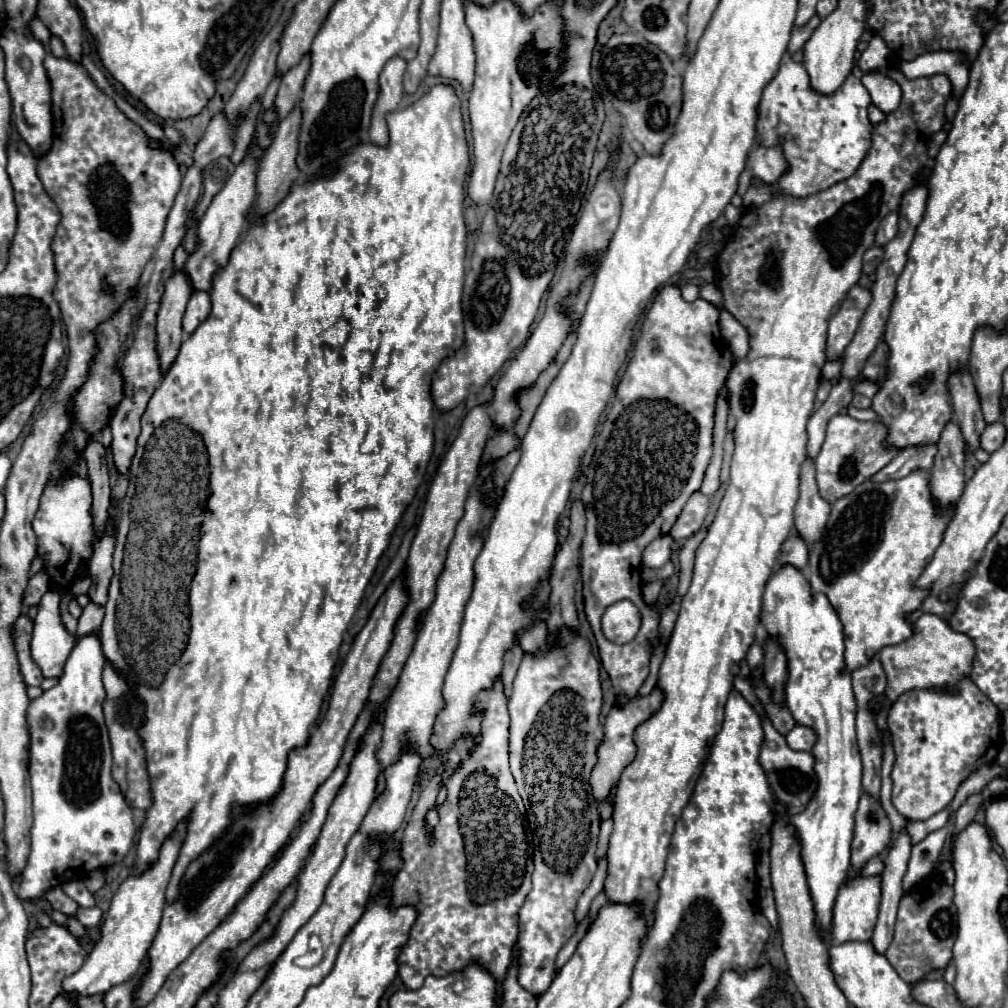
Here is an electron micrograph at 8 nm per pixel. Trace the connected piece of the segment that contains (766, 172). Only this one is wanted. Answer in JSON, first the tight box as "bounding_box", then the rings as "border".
{"bounding_box":[739,144,787,196],"border":[[[775,144],[775,146],[757,146],[755,150],[751,150],[751,158],[747,160],[747,168],[739,178],[739,196],[745,196],[747,188],[749,188],[749,180],[751,176],[761,178],[765,184],[775,184],[785,172],[787,172],[787,160],[783,156],[783,146]]]}

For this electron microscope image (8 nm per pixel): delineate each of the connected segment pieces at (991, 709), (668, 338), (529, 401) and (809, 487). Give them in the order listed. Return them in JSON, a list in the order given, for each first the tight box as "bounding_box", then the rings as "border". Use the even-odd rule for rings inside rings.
[{"bounding_box":[887,678,1001,820],"border":[[[971,678],[957,684],[959,694],[909,690],[901,694],[887,716],[895,748],[893,806],[907,820],[927,820],[941,812],[959,784],[981,766],[991,764],[1001,746],[999,710],[977,690]]]},{"bounding_box":[581,286,733,700],"border":[[[663,286],[663,288],[657,292],[657,296],[655,296],[655,300],[653,300],[653,304],[651,304],[651,308],[649,308],[649,312],[647,312],[647,316],[645,316],[645,324],[643,324],[643,328],[641,328],[641,336],[639,336],[639,340],[637,340],[637,344],[635,344],[635,354],[633,354],[633,358],[631,358],[631,362],[629,362],[629,366],[627,366],[627,370],[625,370],[625,374],[623,374],[623,378],[621,378],[621,382],[619,382],[619,386],[617,386],[617,394],[615,394],[613,408],[611,408],[611,412],[607,414],[607,420],[605,420],[601,432],[597,434],[597,444],[595,444],[593,462],[591,462],[591,468],[589,468],[589,474],[587,474],[585,488],[583,488],[583,492],[581,492],[581,502],[583,502],[583,506],[585,506],[585,516],[587,516],[585,538],[583,538],[583,544],[581,544],[581,580],[583,580],[585,614],[587,614],[587,620],[589,620],[589,624],[591,624],[591,630],[593,630],[593,634],[595,634],[595,640],[597,640],[601,664],[603,664],[605,672],[607,672],[609,678],[611,678],[611,684],[613,684],[613,690],[615,690],[615,696],[617,696],[617,698],[623,696],[623,698],[627,698],[627,700],[633,700],[633,698],[637,696],[639,688],[643,686],[643,682],[645,682],[647,676],[649,676],[649,658],[651,658],[651,652],[653,652],[653,640],[655,640],[657,634],[659,634],[659,614],[657,614],[649,604],[645,604],[643,592],[641,592],[641,590],[643,590],[643,580],[641,580],[641,554],[643,554],[643,550],[645,550],[645,546],[647,546],[649,542],[653,542],[653,540],[659,538],[659,536],[669,534],[669,530],[673,528],[673,524],[675,524],[675,520],[677,520],[677,516],[679,516],[679,512],[681,512],[681,508],[683,508],[683,504],[687,502],[687,498],[689,498],[695,490],[699,490],[699,486],[701,486],[701,482],[703,482],[703,474],[705,474],[707,464],[709,464],[709,460],[711,460],[711,448],[713,448],[713,414],[715,414],[715,400],[717,400],[719,390],[721,390],[723,384],[725,384],[725,378],[727,378],[731,366],[733,366],[733,356],[731,356],[731,350],[729,350],[727,342],[723,340],[723,336],[721,336],[721,332],[719,332],[719,312],[717,312],[717,308],[711,306],[709,302],[701,300],[701,298],[697,298],[695,302],[685,302],[685,300],[681,298],[681,292],[679,292],[677,286]],[[619,600],[631,600],[631,602],[639,608],[639,612],[641,612],[641,616],[643,616],[641,632],[637,632],[635,640],[631,640],[629,644],[621,644],[621,646],[609,642],[609,640],[603,636],[601,624],[599,624],[599,622],[601,622],[601,616],[603,616],[603,612],[605,612],[605,608],[611,606],[611,604],[615,604],[615,602],[619,602]]]},{"bounding_box":[515,332,575,438],"border":[[[571,332],[571,334],[569,334],[569,338],[565,340],[565,344],[563,344],[563,348],[559,350],[557,358],[555,358],[555,360],[553,360],[553,364],[551,364],[551,366],[549,366],[549,368],[539,376],[537,384],[535,384],[533,388],[523,390],[523,392],[519,394],[521,418],[519,418],[517,426],[515,426],[515,434],[517,434],[519,438],[523,438],[523,434],[525,434],[527,426],[529,426],[529,422],[531,422],[531,418],[533,418],[535,410],[537,410],[537,406],[539,406],[539,402],[541,402],[541,398],[543,398],[543,394],[545,394],[545,390],[547,390],[547,386],[549,386],[549,384],[551,384],[551,380],[557,376],[557,372],[559,372],[559,368],[563,366],[563,362],[569,358],[571,348],[573,348],[573,342],[575,342],[575,332]]]},{"bounding_box":[795,458,829,544],"border":[[[807,458],[801,466],[801,494],[795,506],[795,530],[813,544],[819,540],[825,522],[829,518],[829,502],[823,500],[817,492],[817,480],[815,480],[815,462],[813,458]]]}]

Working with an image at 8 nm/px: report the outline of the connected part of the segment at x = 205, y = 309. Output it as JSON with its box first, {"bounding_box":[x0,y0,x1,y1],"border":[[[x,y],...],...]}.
{"bounding_box":[183,292,211,334],"border":[[[193,292],[183,316],[183,332],[191,334],[211,312],[211,300],[207,292]]]}

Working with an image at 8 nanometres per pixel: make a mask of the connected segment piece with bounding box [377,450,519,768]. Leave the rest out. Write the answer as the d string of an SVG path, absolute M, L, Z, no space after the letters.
M519 450L509 452L505 458L501 458L495 464L483 466L479 470L479 478L477 484L473 486L467 504L465 504L465 514L457 524L457 532L455 538L449 546L449 554L445 560L445 568L437 580L437 594L433 600L433 606L429 606L427 616L423 620L423 628L417 632L417 642L409 654L409 660L405 662L405 668L401 672L401 678L395 686L395 690L389 696L387 702L387 716L385 716L385 732L383 732L383 744L377 752L379 762L385 766L393 764L399 758L399 746L403 742L409 742L409 746L417 748L421 758L429 756L433 750L429 746L429 736L433 732L433 722L437 712L443 708L443 696L441 696L441 688L443 688L443 678L447 674L449 662L453 658L453 652L457 648L457 638L459 638L459 630L461 630L461 622L463 622L463 612L465 612L465 604L471 596L473 590L473 562L477 558L477 554L481 552L483 546L483 530L491 524L493 518L493 510L485 508L479 500L477 494L477 486L481 482L481 478L491 476L495 482L495 488L499 492L503 492L503 486L507 482L507 478L511 476L513 468L519 462Z

